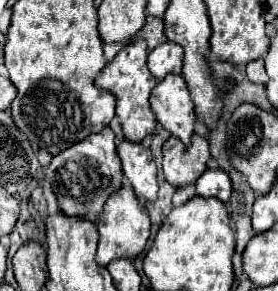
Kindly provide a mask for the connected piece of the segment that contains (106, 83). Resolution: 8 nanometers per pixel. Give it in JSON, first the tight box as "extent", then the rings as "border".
{"extent":[96,40,158,142],"border":[[[132,40],[126,44],[126,48],[122,52],[116,54],[116,58],[112,62],[106,64],[102,74],[96,78],[96,86],[100,90],[114,94],[114,98],[116,98],[116,116],[120,118],[122,134],[124,134],[126,142],[142,142],[148,134],[154,134],[156,124],[158,124],[156,114],[150,106],[150,92],[156,86],[156,78],[150,74],[148,66],[146,66],[146,58],[148,58],[146,44],[142,40],[140,42]]]}

